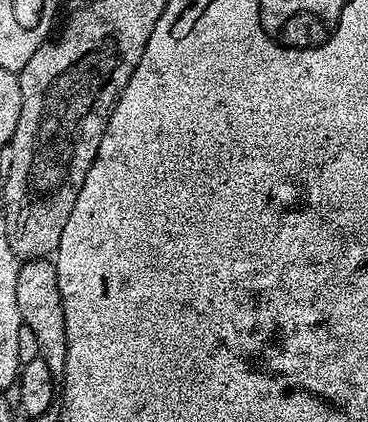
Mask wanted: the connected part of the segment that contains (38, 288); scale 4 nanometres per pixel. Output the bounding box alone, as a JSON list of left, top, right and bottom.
[16,258,67,377]

